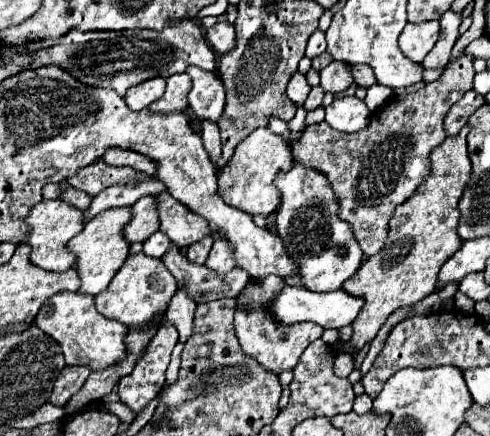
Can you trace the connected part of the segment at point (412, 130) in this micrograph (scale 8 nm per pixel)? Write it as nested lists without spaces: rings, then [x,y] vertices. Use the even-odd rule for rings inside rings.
[[[461,54],[447,64],[439,80],[425,84],[423,90],[395,96],[389,104],[379,108],[365,130],[341,134],[329,128],[327,122],[319,122],[307,126],[303,136],[291,146],[299,162],[321,170],[329,178],[341,206],[339,216],[353,226],[365,256],[375,256],[383,248],[395,208],[411,198],[419,184],[431,174],[429,154],[447,138],[443,118],[471,88],[473,74],[473,58]]]

